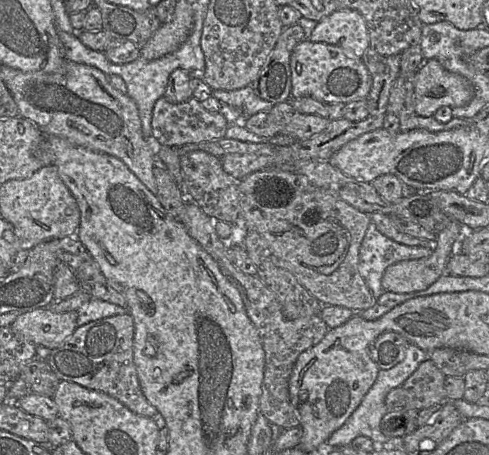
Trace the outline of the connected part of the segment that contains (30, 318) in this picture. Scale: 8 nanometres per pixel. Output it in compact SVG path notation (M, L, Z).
M46 307L21 313L10 326L36 346L53 350L74 333L77 318L78 311L57 313Z

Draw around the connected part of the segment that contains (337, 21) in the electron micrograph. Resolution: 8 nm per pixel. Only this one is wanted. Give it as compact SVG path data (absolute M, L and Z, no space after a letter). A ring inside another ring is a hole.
M341 9L323 17L308 39L338 46L348 57L357 59L361 59L369 47L366 22L352 9Z

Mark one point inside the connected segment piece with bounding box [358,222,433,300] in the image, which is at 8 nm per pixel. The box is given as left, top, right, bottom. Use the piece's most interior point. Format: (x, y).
(377, 252)

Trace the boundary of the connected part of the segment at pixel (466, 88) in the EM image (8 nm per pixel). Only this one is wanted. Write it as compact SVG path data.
M437 59L425 60L415 73L414 108L419 116L433 116L442 106L464 106L473 96L472 84L465 77L446 70Z

